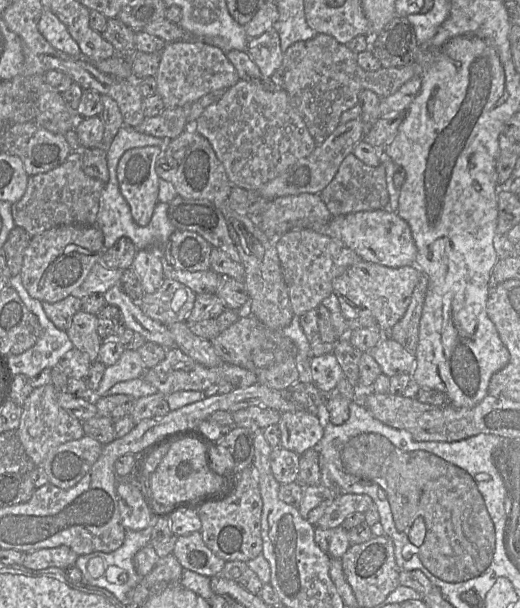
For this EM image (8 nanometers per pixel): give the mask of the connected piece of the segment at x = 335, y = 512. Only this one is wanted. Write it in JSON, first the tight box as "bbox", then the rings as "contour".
{"bbox":[317,494,373,529],"contour":[[[339,494],[319,519],[317,526],[323,529],[337,528],[349,515],[364,513],[373,504],[372,498],[366,494]]]}

